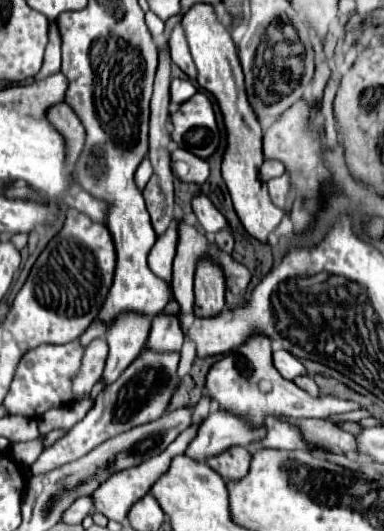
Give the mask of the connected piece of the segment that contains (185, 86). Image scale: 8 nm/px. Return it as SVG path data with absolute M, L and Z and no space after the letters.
M172 79L172 87L170 87L170 97L174 103L184 103L188 101L194 93L196 93L196 85L188 79Z

